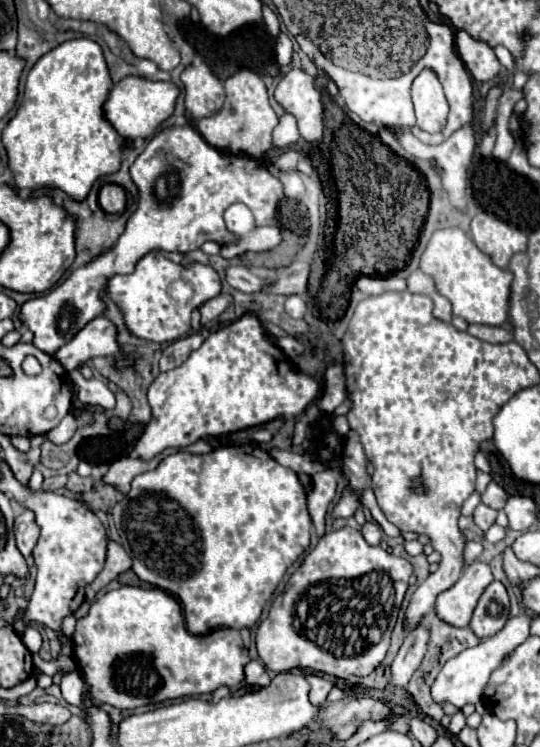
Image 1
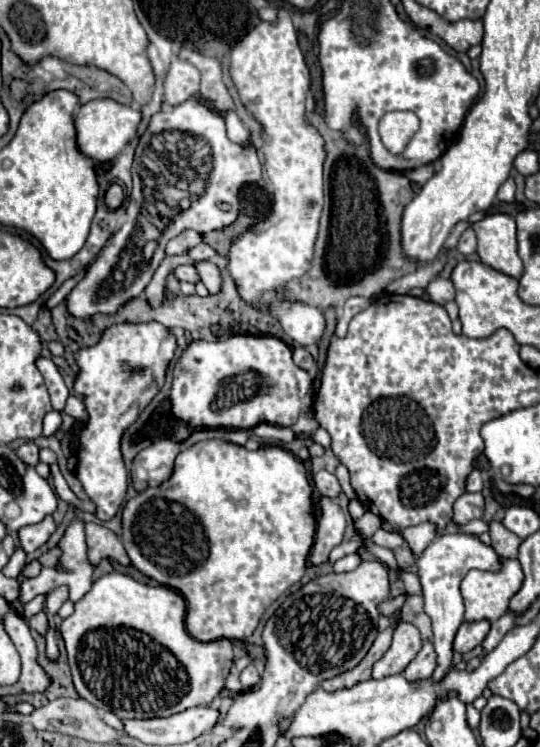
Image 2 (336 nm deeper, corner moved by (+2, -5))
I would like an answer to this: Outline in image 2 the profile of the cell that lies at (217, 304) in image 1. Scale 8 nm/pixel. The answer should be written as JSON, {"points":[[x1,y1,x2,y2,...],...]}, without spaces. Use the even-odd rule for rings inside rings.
{"points":[[197,262,195,268,197,268,199,276,201,276,201,282,209,290,209,294,217,294,221,290,221,284,223,284,219,268,213,262]]}

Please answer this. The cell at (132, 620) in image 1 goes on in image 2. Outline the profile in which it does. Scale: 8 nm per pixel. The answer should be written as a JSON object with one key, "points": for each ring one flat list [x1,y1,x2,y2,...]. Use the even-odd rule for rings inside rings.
{"points":[[111,572,101,576,89,594,75,602,75,612,63,620,61,636,69,654,75,690,101,710,123,718,173,716,187,708,209,704,225,686,233,664,233,644,227,638,197,642,185,630,185,600,167,586,147,586,131,576]]}

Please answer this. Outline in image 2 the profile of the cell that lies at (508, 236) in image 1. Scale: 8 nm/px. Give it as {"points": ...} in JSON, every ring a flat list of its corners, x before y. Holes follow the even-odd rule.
{"points":[[487,214,473,224,477,234,477,254,483,264,519,278,523,274,523,262,517,256,515,220,509,214]]}

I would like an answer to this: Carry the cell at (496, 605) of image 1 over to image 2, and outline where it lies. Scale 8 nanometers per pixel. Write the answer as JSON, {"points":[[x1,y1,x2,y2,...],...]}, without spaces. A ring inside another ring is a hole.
{"points":[[479,620,479,622,463,622,457,630,453,650,459,654,465,654,479,646,485,640,485,634,489,634,489,620]]}

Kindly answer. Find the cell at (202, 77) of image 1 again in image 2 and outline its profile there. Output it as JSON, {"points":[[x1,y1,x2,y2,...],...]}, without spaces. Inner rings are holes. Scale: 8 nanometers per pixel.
{"points":[[173,60,165,78,165,102,167,104,181,104,187,98,195,96,201,86,201,74,197,68,183,60]]}

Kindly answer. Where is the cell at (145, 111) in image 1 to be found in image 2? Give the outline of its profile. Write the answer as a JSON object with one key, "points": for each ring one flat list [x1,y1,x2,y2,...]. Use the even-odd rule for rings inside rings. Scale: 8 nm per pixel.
{"points":[[111,98,91,100,91,102,83,104,75,116,79,150,95,162,113,160,137,136,139,124,141,124,141,110,135,110,127,104,119,104]]}

